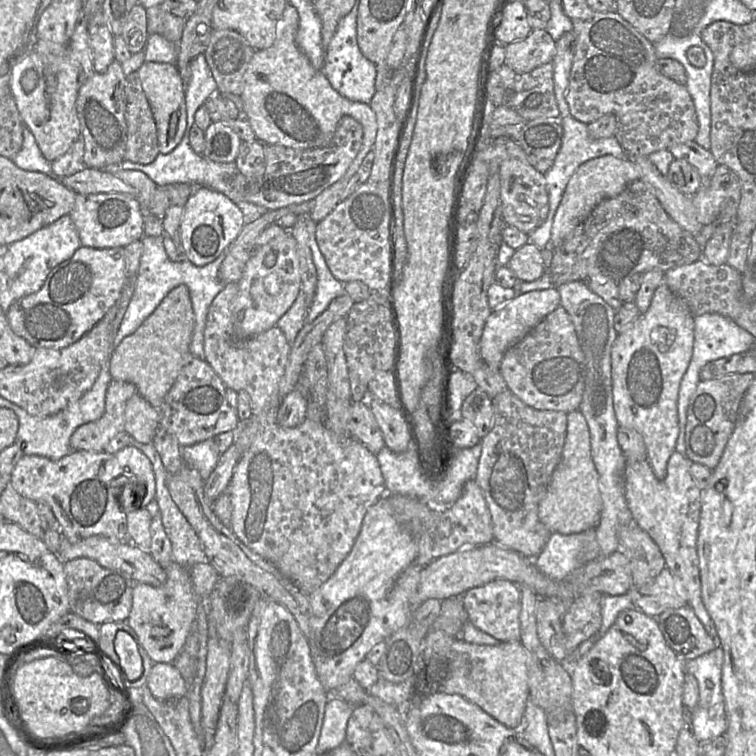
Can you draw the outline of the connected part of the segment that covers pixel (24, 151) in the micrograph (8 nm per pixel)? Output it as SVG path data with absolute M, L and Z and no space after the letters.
M24 125L23 144L20 151L13 157L16 166L27 171L37 171L51 178L60 180L52 170L51 163L42 155L34 134Z

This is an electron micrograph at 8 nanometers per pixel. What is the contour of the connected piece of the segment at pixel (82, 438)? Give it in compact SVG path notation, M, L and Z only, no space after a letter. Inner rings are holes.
M112 380L106 391L102 417L81 425L74 431L69 440L71 450L104 452L110 440L124 432L126 404L136 393L136 387L132 383Z

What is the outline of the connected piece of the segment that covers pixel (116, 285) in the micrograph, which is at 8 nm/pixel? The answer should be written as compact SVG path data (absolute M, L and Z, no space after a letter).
M80 246L72 257L57 267L55 267L47 276L43 286L39 291L31 295L25 296L20 300L14 302L10 308L6 311L6 318L9 323L11 330L19 337L25 339L32 347L34 348L65 348L68 347L77 341L79 341L88 331L90 331L108 312L108 310L114 306L117 299L119 298L122 288L126 282L126 267L125 267L125 257L124 257L124 248L115 247L115 248L94 248Z

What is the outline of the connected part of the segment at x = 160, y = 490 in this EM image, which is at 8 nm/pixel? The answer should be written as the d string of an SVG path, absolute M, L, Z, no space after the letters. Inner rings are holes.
M131 440L131 446L138 448L151 462L155 475L155 501L159 506L162 524L172 547L173 561L185 568L207 559L200 540L183 513L172 500L167 487L167 473L160 455L152 444L141 444Z

